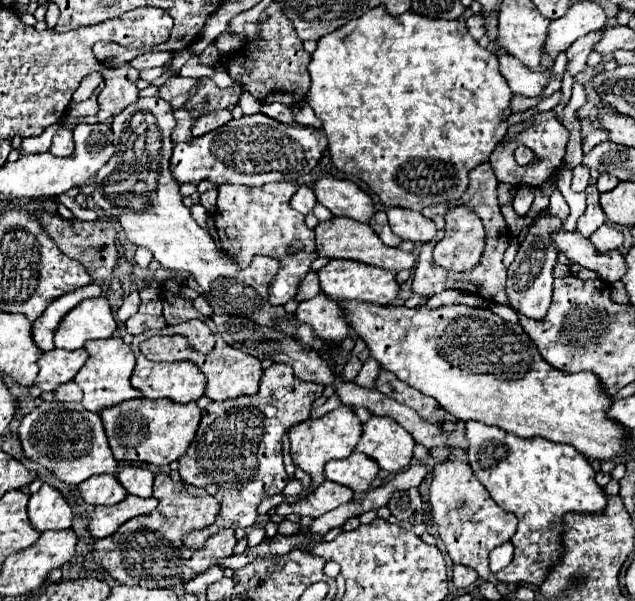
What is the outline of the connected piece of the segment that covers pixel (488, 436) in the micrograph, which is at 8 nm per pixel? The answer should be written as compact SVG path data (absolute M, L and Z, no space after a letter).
M466 422L468 464L476 478L486 486L492 500L518 516L518 530L512 536L514 558L496 578L504 584L540 584L548 568L560 558L562 514L600 512L606 506L604 490L594 482L594 470L586 456L572 444L556 444L546 438L518 438L502 428Z

